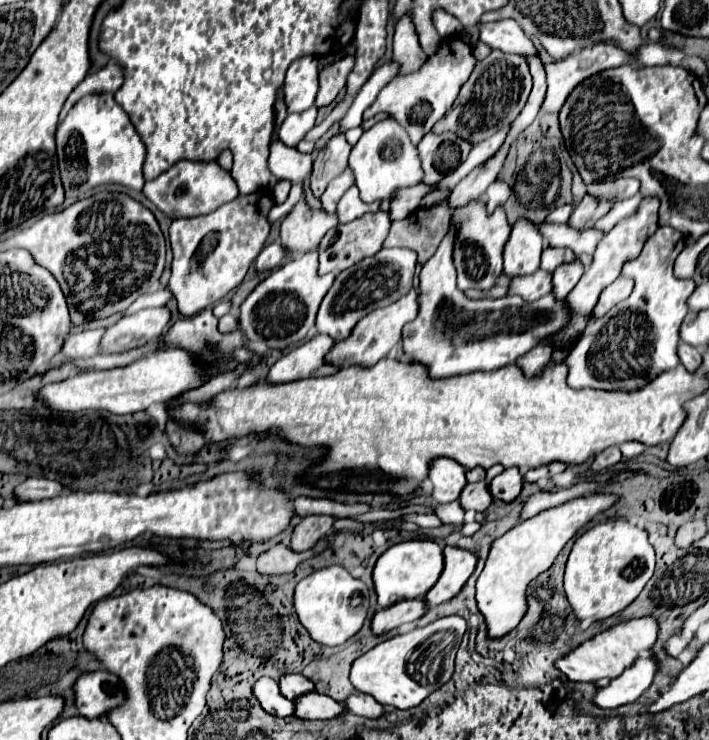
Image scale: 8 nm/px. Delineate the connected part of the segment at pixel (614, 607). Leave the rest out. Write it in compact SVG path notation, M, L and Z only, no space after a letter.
M614 519L590 527L576 539L566 563L564 591L580 621L602 621L626 609L640 595L652 575L654 547L648 543L648 533L624 519Z

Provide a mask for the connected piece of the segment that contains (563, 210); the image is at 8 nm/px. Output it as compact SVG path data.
M562 205L562 207L554 209L554 211L548 215L548 221L568 223L568 219L570 219L570 215L572 215L572 209L574 209L574 205Z

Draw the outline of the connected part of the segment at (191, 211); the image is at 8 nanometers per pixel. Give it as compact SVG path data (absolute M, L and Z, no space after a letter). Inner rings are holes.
M180 161L178 165L174 165L174 169L168 169L166 173L162 173L152 181L146 181L142 193L150 201L154 201L154 205L162 209L166 215L194 217L212 213L220 205L230 203L238 196L239 190L237 185L234 185L232 175L214 161L210 165L194 165L194 161Z

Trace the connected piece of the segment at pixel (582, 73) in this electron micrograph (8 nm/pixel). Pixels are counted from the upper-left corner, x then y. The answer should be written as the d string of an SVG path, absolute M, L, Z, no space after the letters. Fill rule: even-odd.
M594 45L590 49L582 49L578 53L572 53L570 57L544 65L548 77L548 91L542 111L560 111L576 85L596 73L620 67L624 63L626 57L622 57L622 51L614 49L614 45Z

